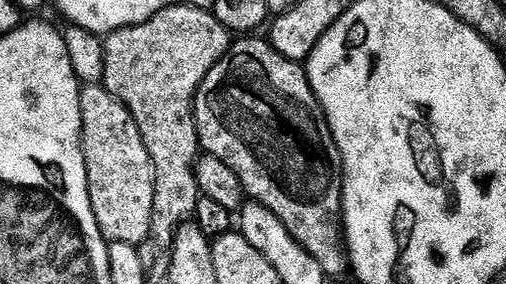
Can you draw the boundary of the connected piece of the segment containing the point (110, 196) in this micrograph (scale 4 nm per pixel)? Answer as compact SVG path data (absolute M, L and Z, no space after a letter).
M96 82L81 87L82 150L86 158L86 178L94 218L109 242L143 245L150 237L150 222L154 210L154 162L130 110L114 94Z

